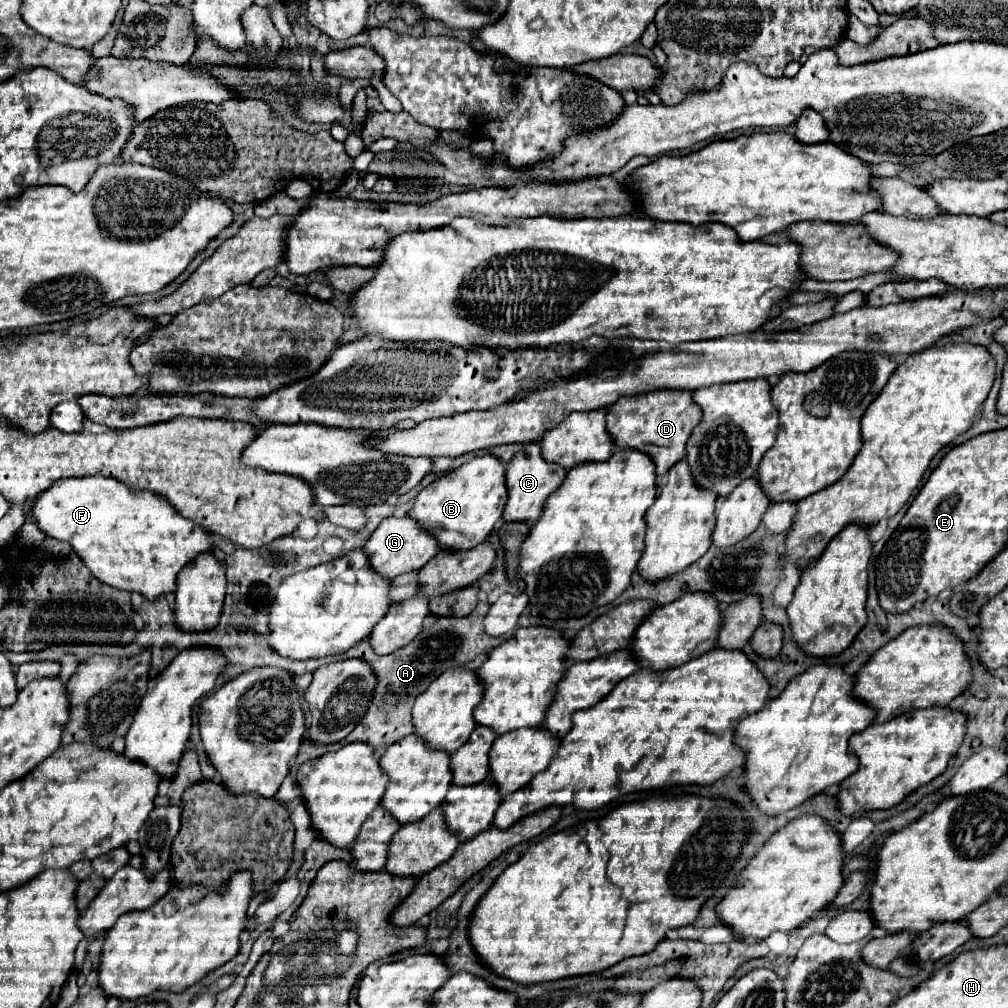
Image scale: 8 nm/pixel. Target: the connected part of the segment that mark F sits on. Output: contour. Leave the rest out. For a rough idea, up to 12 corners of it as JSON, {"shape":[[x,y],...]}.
{"shape":[[56,480],[30,516],[146,600],[212,548],[162,496]]}

